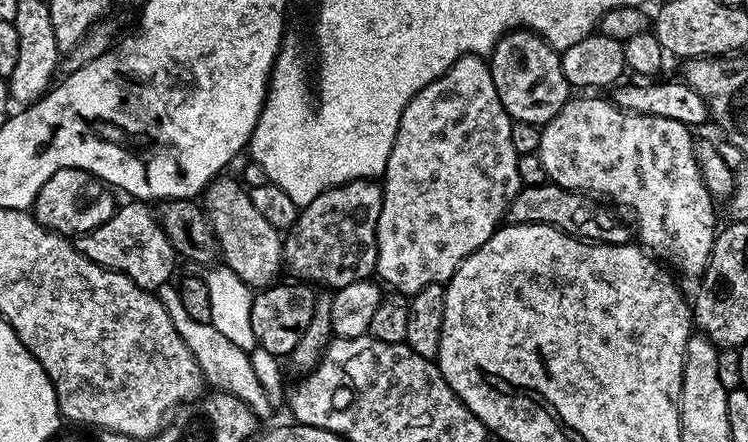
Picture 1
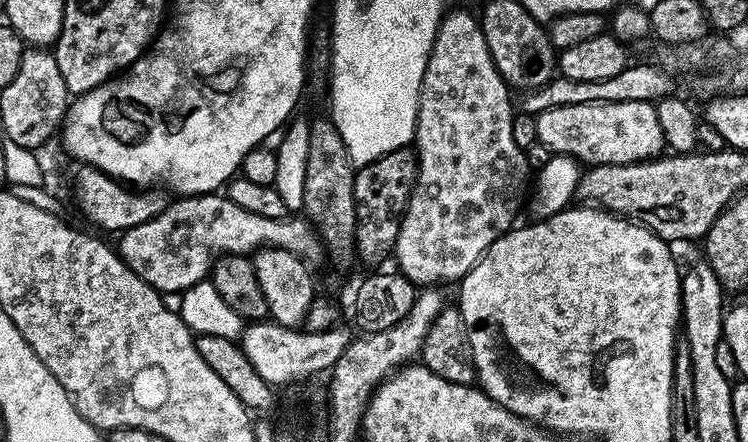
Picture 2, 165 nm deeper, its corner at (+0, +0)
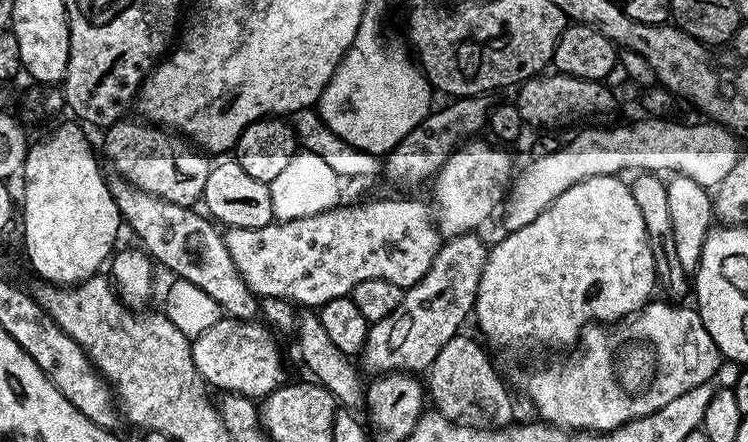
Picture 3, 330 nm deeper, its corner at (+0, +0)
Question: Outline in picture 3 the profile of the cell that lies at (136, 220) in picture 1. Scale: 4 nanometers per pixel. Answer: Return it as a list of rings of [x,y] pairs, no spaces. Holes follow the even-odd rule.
[[[370,200],[366,204],[352,204],[349,208],[337,206],[313,216],[273,222],[261,228],[229,228],[223,233],[224,245],[226,250],[230,250],[230,258],[234,258],[234,266],[238,270],[238,274],[257,298],[265,296],[282,298],[283,300],[291,300],[293,304],[303,306],[308,310],[319,310],[323,304],[330,302],[330,298],[347,296],[354,290],[354,286],[358,286],[358,282],[366,282],[370,278],[382,278],[386,282],[394,282],[394,286],[403,289],[412,288],[418,283],[430,270],[431,263],[434,262],[435,255],[438,254],[442,245],[442,237],[436,228],[433,209],[427,203],[425,204],[420,200]]]

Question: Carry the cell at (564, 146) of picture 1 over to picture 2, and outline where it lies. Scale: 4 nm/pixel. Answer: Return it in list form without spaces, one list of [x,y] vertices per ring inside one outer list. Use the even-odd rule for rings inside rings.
[[[590,102],[574,106],[554,106],[536,117],[538,141],[554,154],[572,156],[584,166],[598,164],[633,164],[639,160],[657,159],[665,151],[662,126],[658,126],[658,114],[652,102]]]

